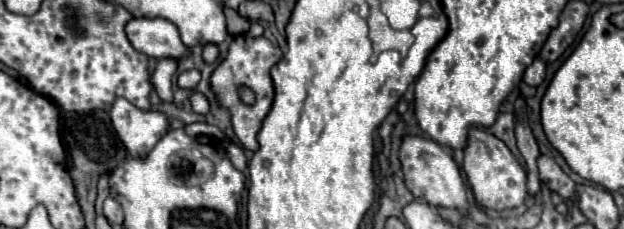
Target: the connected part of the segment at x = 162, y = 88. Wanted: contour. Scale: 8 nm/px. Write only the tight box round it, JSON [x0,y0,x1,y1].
[152,58,178,102]

